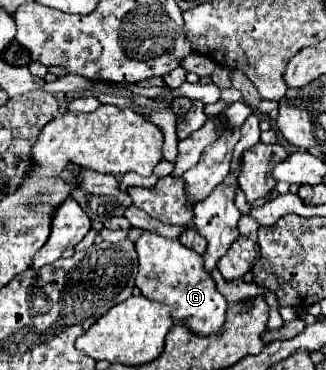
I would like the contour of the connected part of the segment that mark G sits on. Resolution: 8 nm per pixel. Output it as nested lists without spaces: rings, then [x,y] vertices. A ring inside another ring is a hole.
[[[141,230],[135,250],[139,256],[137,288],[143,296],[171,306],[173,318],[185,320],[195,334],[215,334],[223,326],[227,302],[217,290],[211,274],[203,270],[201,254],[187,250],[187,246],[183,246],[177,238],[163,238],[149,230]]]

